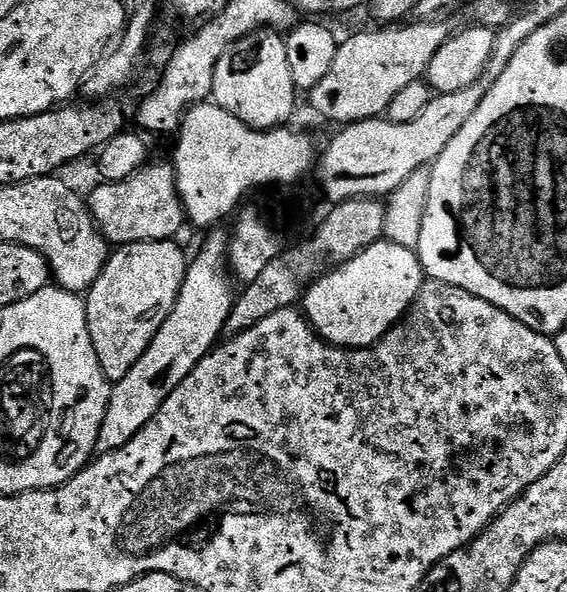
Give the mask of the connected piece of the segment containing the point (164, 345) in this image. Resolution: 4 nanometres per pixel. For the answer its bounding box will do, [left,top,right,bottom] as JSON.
[97,230,235,453]

